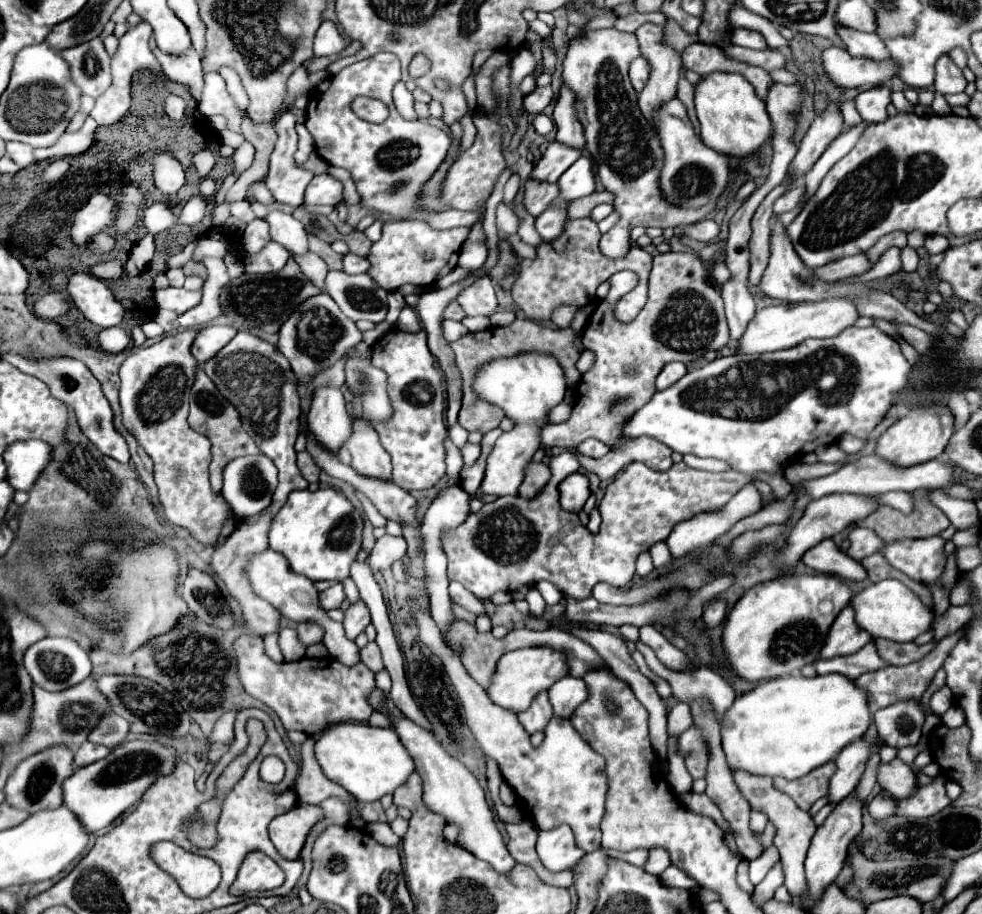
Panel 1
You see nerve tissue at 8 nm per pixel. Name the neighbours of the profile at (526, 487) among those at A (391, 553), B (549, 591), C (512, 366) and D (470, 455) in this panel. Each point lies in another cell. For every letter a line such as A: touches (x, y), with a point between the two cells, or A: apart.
A: apart
B: apart
C: touches (523, 476)
D: apart

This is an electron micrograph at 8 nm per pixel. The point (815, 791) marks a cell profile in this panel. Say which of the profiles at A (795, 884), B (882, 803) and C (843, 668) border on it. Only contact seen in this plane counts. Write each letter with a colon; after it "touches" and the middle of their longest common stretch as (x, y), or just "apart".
A: touches (788, 796)
B: apart
C: apart

